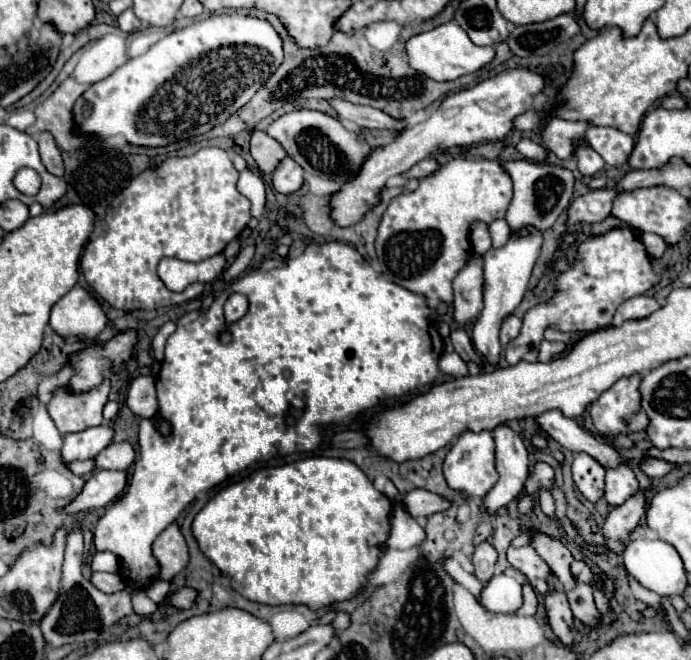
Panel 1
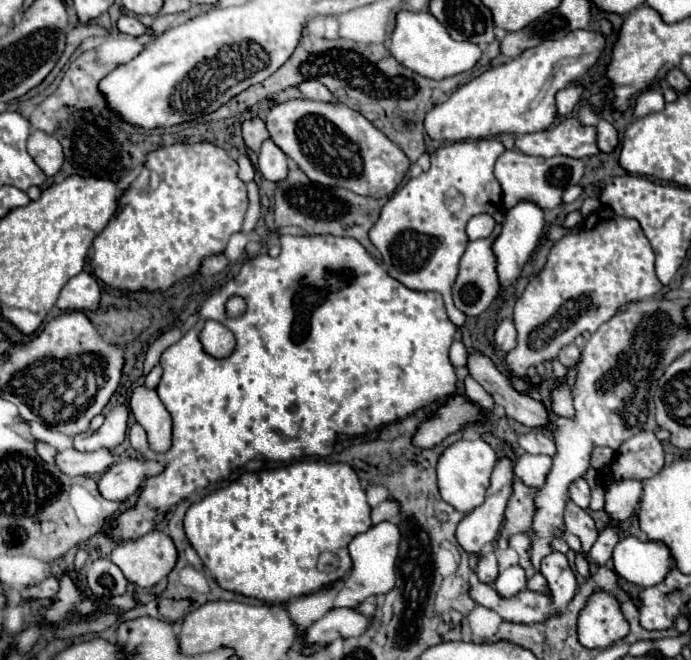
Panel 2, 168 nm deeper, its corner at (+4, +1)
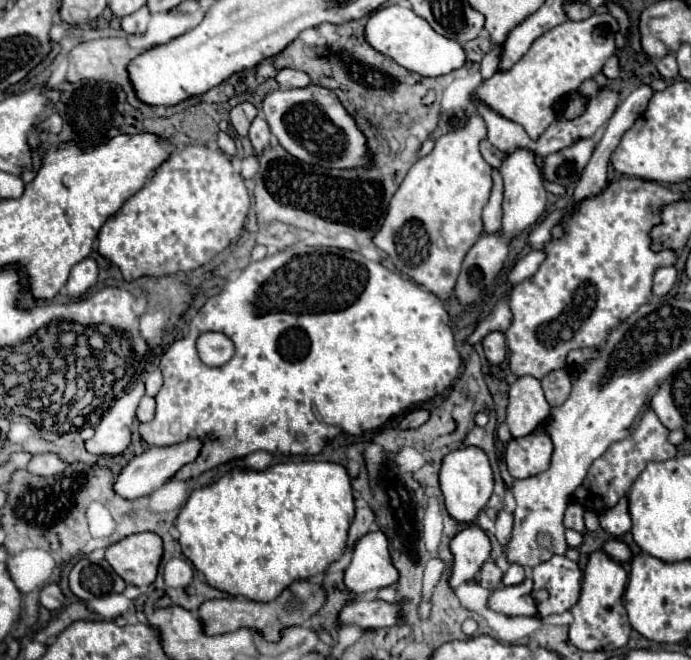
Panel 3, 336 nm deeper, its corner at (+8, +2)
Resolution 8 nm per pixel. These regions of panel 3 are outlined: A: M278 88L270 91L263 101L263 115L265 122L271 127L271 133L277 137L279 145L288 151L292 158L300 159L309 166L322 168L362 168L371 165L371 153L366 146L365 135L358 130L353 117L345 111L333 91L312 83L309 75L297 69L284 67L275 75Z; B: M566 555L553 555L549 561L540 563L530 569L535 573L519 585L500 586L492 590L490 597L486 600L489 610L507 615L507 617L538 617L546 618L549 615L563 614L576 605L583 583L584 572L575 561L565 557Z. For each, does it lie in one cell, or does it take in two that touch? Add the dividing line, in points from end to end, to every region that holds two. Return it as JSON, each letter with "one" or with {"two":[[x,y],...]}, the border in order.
{"A":{"two":[[311,82],[304,86],[278,88]]},"B":{"two":[[532,578],[531,595],[536,604],[537,616]]}}

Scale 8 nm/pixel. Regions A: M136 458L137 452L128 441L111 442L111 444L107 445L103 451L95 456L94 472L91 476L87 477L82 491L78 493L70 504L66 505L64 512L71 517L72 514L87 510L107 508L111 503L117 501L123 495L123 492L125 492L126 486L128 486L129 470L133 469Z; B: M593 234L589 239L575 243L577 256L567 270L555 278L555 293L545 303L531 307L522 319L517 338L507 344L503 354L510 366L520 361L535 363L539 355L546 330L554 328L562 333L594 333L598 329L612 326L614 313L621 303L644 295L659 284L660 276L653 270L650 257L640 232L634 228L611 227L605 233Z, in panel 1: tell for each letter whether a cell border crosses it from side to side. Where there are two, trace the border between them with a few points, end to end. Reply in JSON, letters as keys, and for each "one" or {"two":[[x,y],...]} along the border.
{"A":{"two":[[95,470],[125,469],[128,471]]},"B":"one"}

